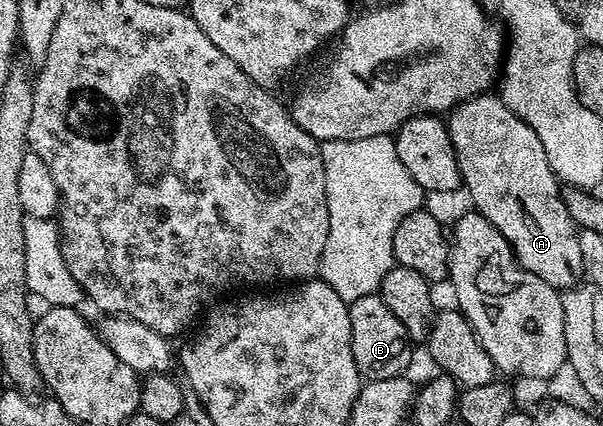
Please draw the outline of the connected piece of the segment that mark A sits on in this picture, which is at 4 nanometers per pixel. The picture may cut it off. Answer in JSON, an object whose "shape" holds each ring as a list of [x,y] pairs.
{"shape":[[[492,92],[462,101],[448,114],[447,124],[452,146],[455,147],[456,162],[459,163],[461,183],[464,192],[469,192],[473,200],[472,208],[481,213],[483,219],[487,219],[487,223],[491,223],[491,227],[503,235],[503,239],[509,241],[517,264],[539,275],[539,279],[553,289],[572,289],[582,280],[585,272],[583,251],[579,251],[579,230],[565,206],[562,186],[550,169],[550,161],[539,135],[527,123],[523,123],[500,96]]]}

